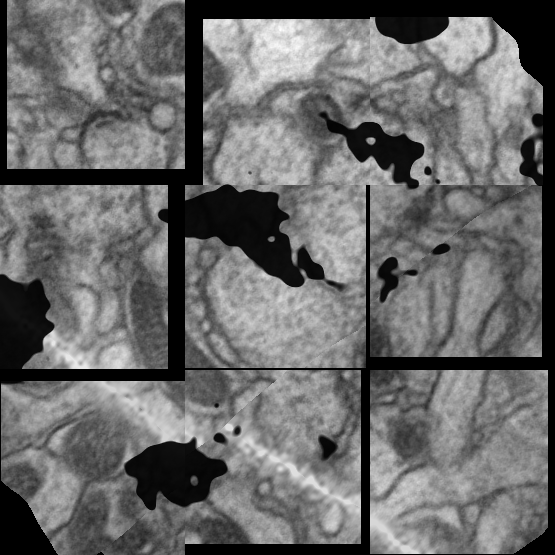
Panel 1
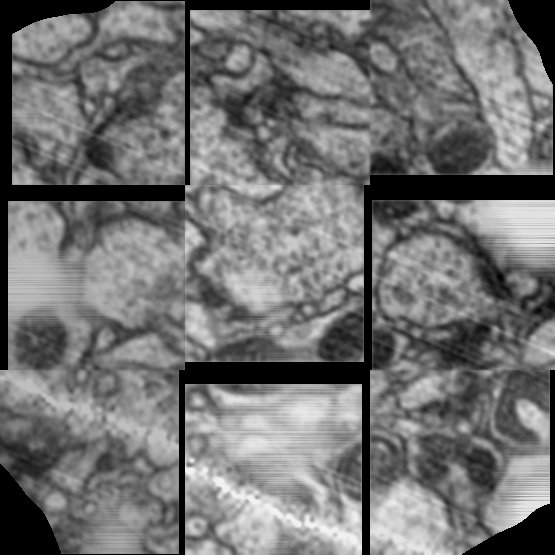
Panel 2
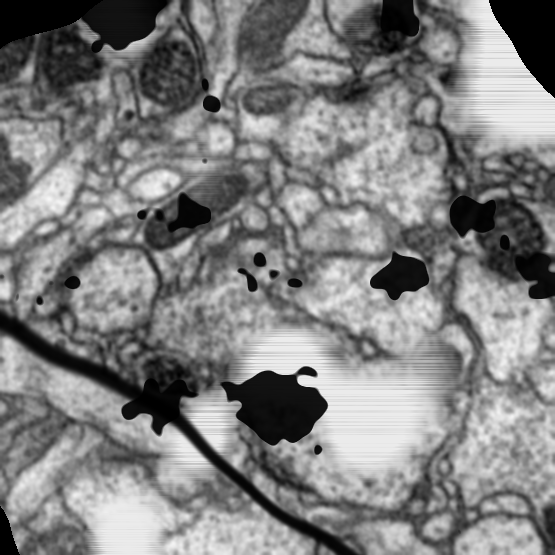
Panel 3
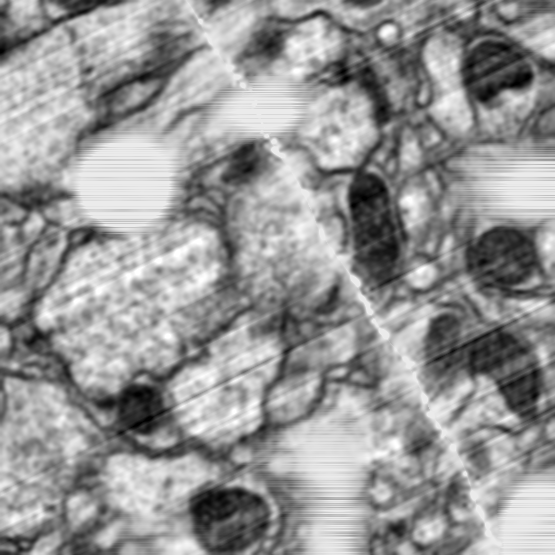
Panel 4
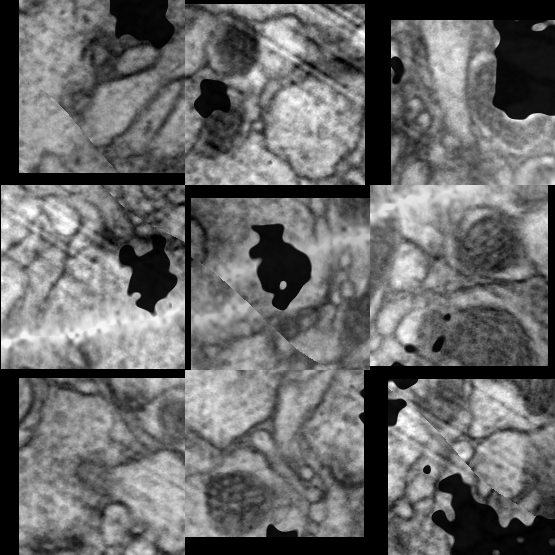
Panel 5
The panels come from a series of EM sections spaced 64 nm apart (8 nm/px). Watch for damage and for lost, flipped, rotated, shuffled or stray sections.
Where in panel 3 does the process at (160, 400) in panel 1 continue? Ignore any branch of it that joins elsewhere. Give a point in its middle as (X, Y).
(153, 185)

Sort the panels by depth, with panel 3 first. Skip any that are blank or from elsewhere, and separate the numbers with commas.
3, 4, 1, 5, 2

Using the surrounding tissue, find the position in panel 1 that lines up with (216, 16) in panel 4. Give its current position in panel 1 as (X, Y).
(466, 438)

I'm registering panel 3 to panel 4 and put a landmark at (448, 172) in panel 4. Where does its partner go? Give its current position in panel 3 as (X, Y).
(113, 165)

